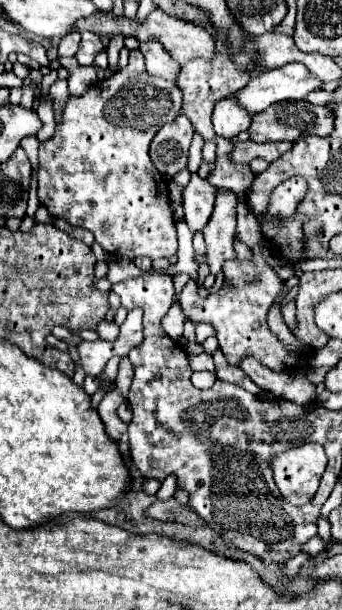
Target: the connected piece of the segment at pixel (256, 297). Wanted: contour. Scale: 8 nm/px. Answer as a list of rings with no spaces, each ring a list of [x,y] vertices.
[[[245,202],[237,204],[237,236],[251,248],[251,260],[227,260],[223,264],[223,284],[221,288],[213,290],[207,298],[197,294],[195,282],[189,280],[179,296],[183,312],[187,318],[197,322],[209,322],[217,330],[217,340],[231,364],[237,364],[239,358],[253,356],[261,360],[273,372],[283,370],[297,370],[307,368],[307,358],[299,358],[299,354],[291,352],[267,326],[267,312],[277,298],[284,285],[274,269],[263,260],[263,246],[261,246],[261,228],[255,220],[253,212],[247,208]]]

